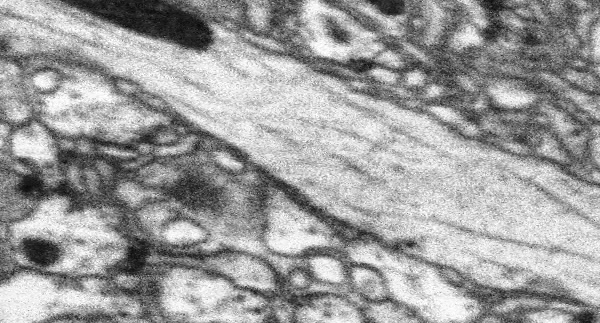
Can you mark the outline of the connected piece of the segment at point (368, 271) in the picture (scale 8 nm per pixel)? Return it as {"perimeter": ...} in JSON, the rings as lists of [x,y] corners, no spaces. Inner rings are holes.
{"perimeter":[[[349,265],[349,282],[354,289],[359,290],[372,302],[384,302],[389,298],[389,292],[380,272],[370,266]]]}

